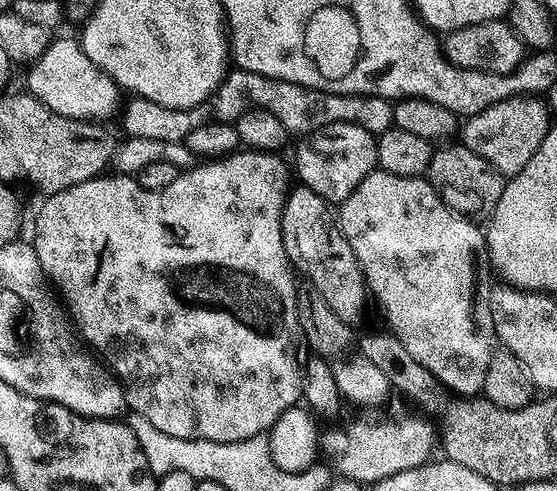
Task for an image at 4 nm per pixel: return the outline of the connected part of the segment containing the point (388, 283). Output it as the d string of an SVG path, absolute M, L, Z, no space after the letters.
M374 169L355 189L355 193L351 193L351 197L347 197L339 207L341 232L345 234L345 240L351 245L351 249L359 261L368 290L372 296L374 293L385 309L385 313L389 317L390 325L388 324L388 326L396 332L397 339L405 346L407 353L411 353L411 357L415 357L415 361L419 361L419 365L423 365L423 369L431 372L440 383L459 397L477 397L484 392L487 365L495 354L494 348L489 348L488 341L483 336L476 335L477 323L473 320L473 298L477 295L477 254L485 251L485 236L482 228L480 226L477 228L473 223L476 222L472 218L458 215L441 200L437 196L437 190L429 184L428 178L395 177L395 173L387 173L380 169Z

